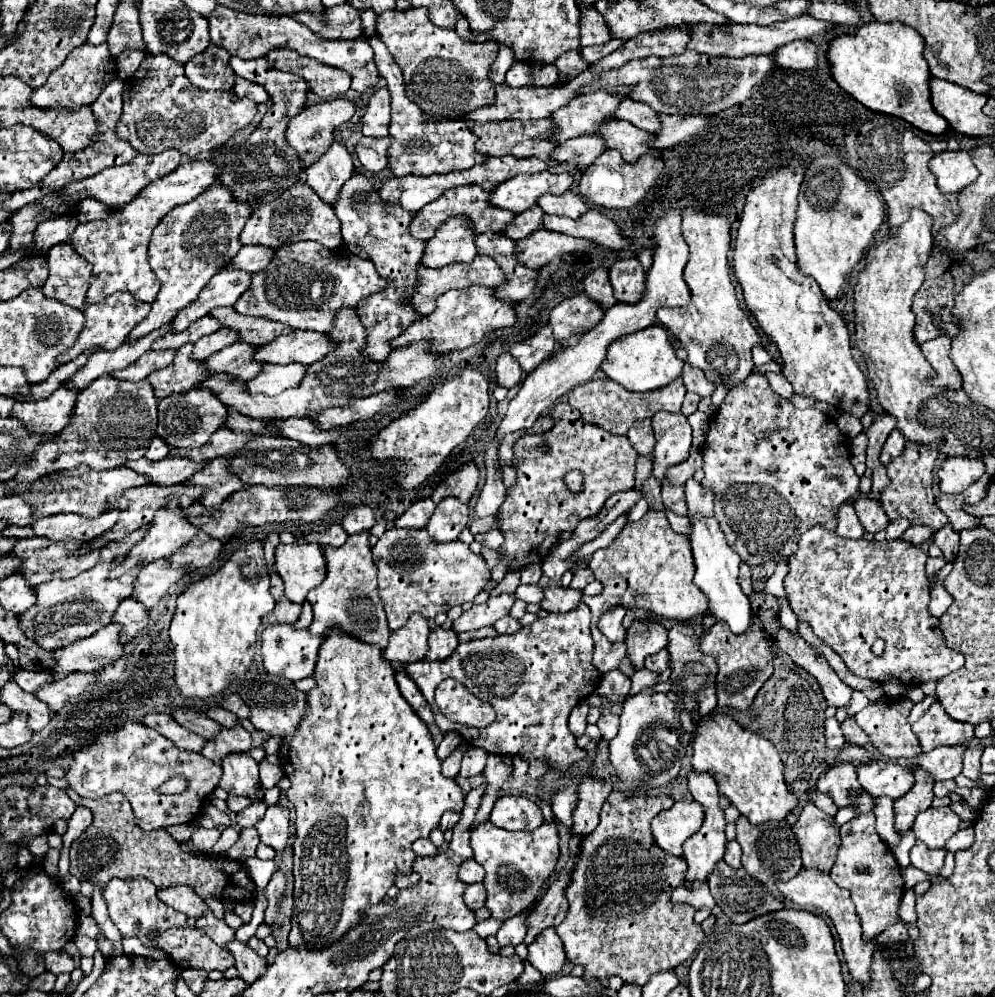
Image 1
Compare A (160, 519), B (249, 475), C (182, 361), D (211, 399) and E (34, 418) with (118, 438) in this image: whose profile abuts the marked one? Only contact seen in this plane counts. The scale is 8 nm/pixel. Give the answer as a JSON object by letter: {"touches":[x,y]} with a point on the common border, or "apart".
{"A":"apart","B":"apart","C":{"touches":[152,390]},"D":{"touches":[156,428]},"E":{"touches":[72,414]}}

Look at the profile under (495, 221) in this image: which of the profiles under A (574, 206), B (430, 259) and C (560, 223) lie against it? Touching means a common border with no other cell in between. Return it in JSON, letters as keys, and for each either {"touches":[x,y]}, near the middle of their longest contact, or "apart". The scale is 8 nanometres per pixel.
{"A":"apart","B":{"touches":[448,219]},"C":"apart"}

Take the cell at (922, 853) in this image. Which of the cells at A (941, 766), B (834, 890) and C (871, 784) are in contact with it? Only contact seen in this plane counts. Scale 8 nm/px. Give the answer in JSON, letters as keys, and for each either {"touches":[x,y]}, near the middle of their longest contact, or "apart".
{"A":"apart","B":"apart","C":"apart"}

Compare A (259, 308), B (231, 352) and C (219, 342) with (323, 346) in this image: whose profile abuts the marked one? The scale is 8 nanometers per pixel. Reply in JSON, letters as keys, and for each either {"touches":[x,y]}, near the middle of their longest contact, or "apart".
{"A":{"touches":[310,330]},"B":{"touches":[256,358]},"C":"apart"}

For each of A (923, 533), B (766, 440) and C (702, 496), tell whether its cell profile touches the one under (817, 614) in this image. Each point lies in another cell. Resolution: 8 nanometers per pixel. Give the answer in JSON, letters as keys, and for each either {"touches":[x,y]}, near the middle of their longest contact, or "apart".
{"A":{"touches":[910,543]},"B":{"touches":[805,532]},"C":"apart"}

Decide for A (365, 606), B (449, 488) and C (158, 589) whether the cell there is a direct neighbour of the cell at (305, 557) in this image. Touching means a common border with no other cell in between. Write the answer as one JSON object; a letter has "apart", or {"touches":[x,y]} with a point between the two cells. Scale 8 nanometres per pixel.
{"A":{"touches":[325,573]},"B":"apart","C":"apart"}

